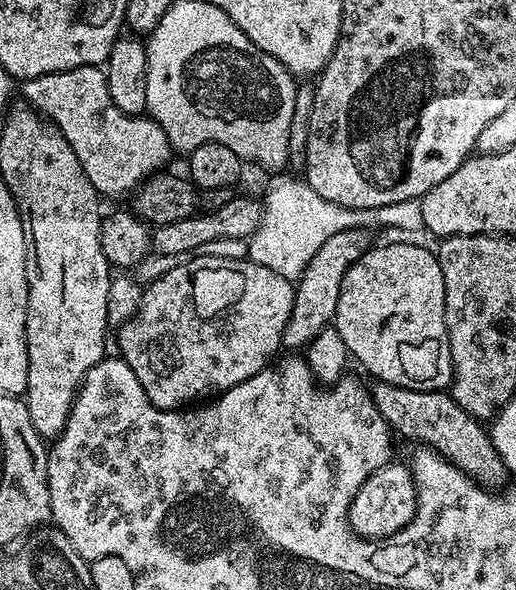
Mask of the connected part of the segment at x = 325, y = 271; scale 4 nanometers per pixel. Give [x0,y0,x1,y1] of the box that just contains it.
[282,228,372,349]

